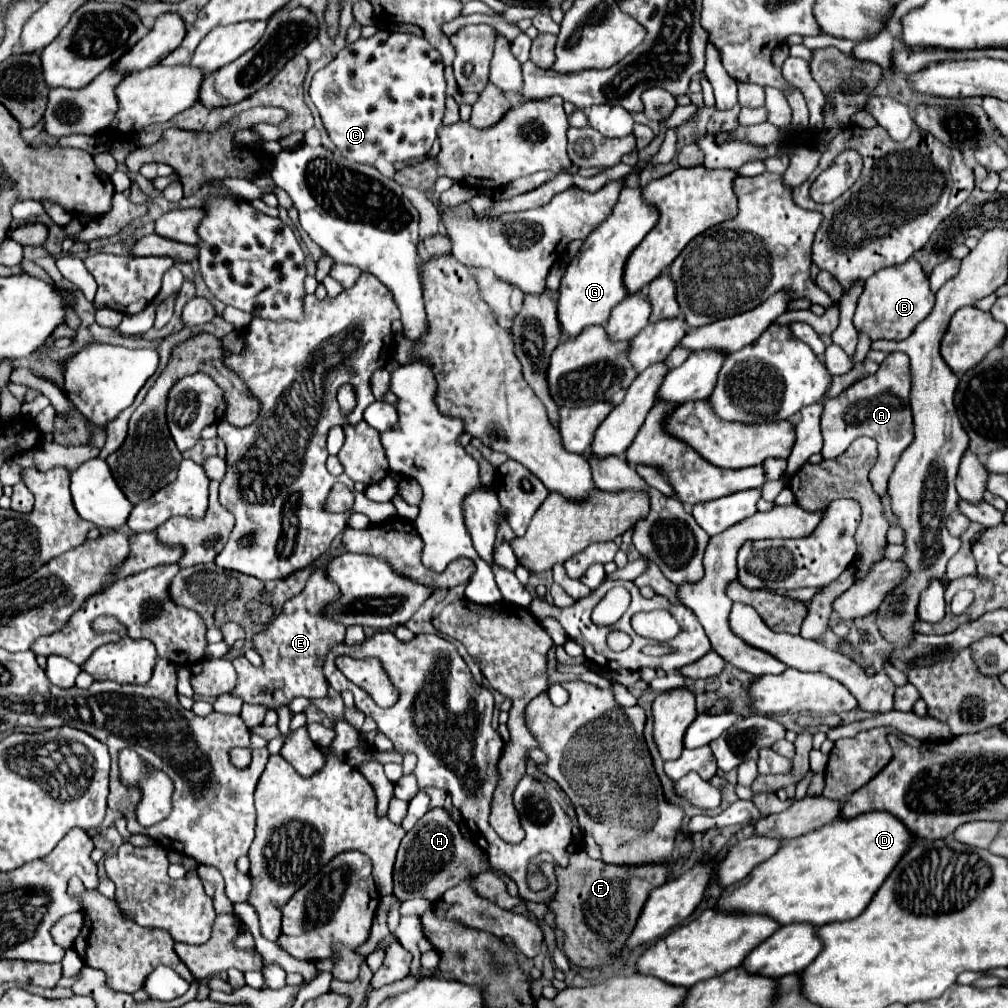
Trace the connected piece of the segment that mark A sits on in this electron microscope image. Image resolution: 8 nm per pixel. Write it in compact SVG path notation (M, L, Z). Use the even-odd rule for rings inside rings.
M892 352L878 368L874 376L858 380L854 386L846 388L840 396L828 398L820 416L820 428L824 438L822 458L838 458L852 440L860 436L870 436L878 442L878 464L870 470L870 482L878 496L886 494L886 484L894 464L900 460L902 452L914 440L914 424L910 412L910 362L902 352Z

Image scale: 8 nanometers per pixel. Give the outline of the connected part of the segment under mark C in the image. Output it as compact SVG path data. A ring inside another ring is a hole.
M380 30L372 38L358 38L342 48L326 68L314 74L308 94L320 112L332 144L344 158L360 164L374 164L380 156L392 164L420 158L430 152L444 118L446 80L442 56L422 36Z

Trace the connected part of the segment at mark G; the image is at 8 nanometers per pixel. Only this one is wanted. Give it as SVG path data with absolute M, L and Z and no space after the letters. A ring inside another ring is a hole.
M624 188L612 214L590 232L584 240L576 258L568 264L562 284L560 284L560 300L558 300L558 318L562 324L562 332L566 338L578 336L586 326L606 324L610 312L616 304L620 304L628 290L624 286L624 266L632 250L642 242L642 238L656 226L660 212L642 198L642 188Z

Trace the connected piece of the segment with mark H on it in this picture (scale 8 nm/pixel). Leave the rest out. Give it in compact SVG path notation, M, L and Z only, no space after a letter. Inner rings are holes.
M444 808L430 810L402 838L394 864L394 896L398 900L428 898L430 902L434 902L446 890L454 888L454 884L464 880L468 874L480 874L490 870L490 866L482 862L478 854L478 846L462 838L458 824L450 820Z

